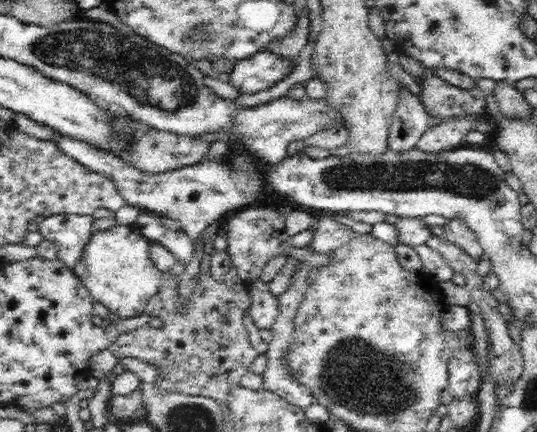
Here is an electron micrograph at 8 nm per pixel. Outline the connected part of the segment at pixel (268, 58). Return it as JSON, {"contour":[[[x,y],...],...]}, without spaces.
{"contour":[[[266,49],[249,58],[238,60],[229,82],[241,94],[267,90],[293,72],[299,57],[286,57],[276,49]]]}

